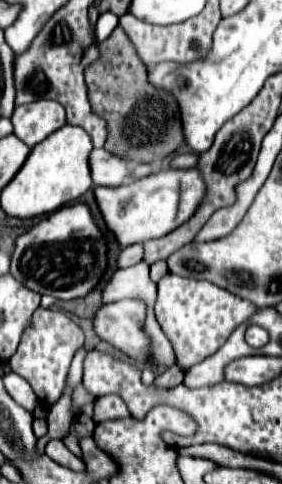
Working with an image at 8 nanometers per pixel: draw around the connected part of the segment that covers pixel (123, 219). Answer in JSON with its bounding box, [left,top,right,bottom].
[94,168,204,248]

